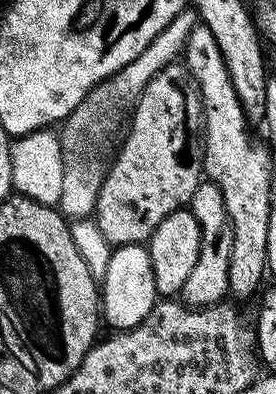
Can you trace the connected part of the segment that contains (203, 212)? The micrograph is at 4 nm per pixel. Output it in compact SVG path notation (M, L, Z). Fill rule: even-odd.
M204 180L198 188L194 188L190 209L194 220L198 220L200 247L198 248L198 261L194 263L194 269L190 272L186 284L181 288L179 297L187 305L197 308L213 306L215 302L225 301L230 294L227 281L230 252L234 245L234 228L230 224L230 216L222 200L222 192L213 182Z

